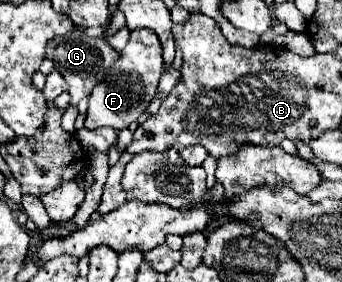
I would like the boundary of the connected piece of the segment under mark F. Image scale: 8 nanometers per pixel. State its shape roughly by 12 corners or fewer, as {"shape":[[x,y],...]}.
{"shape":[[149,29],[89,95],[85,127],[127,129],[153,101],[163,59]]}

